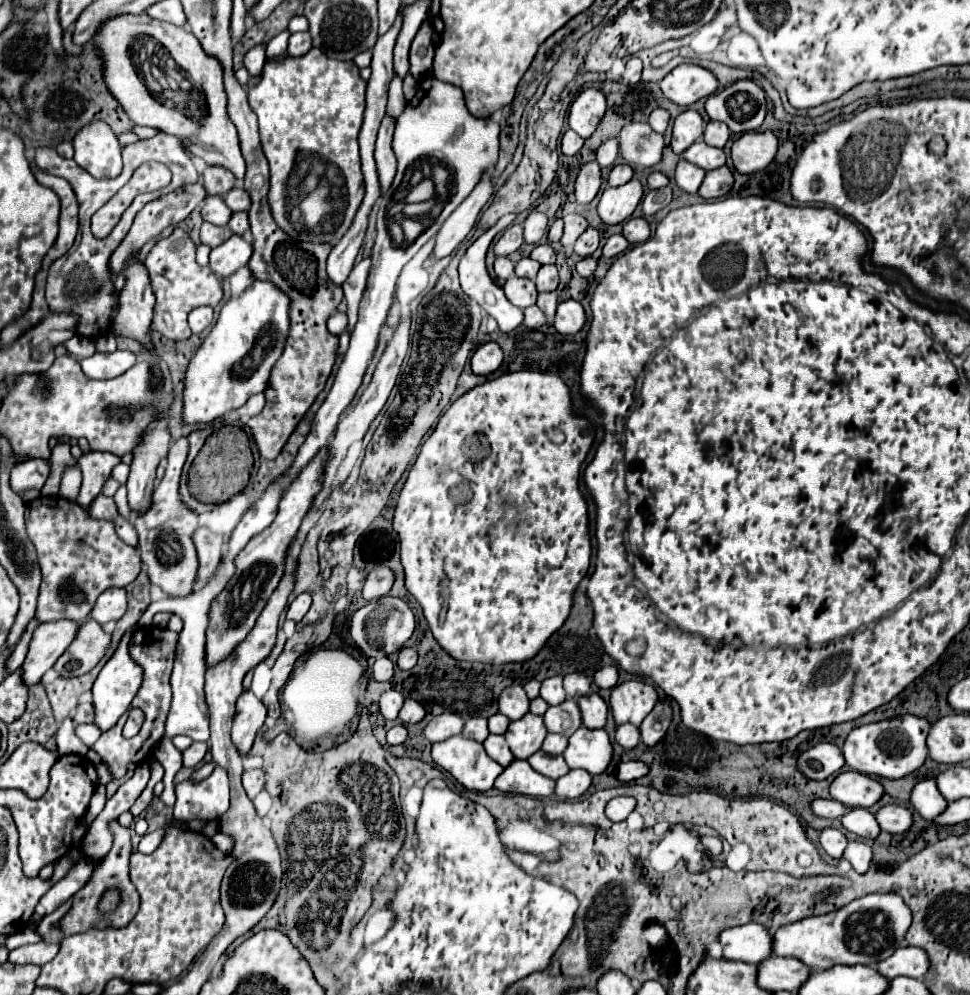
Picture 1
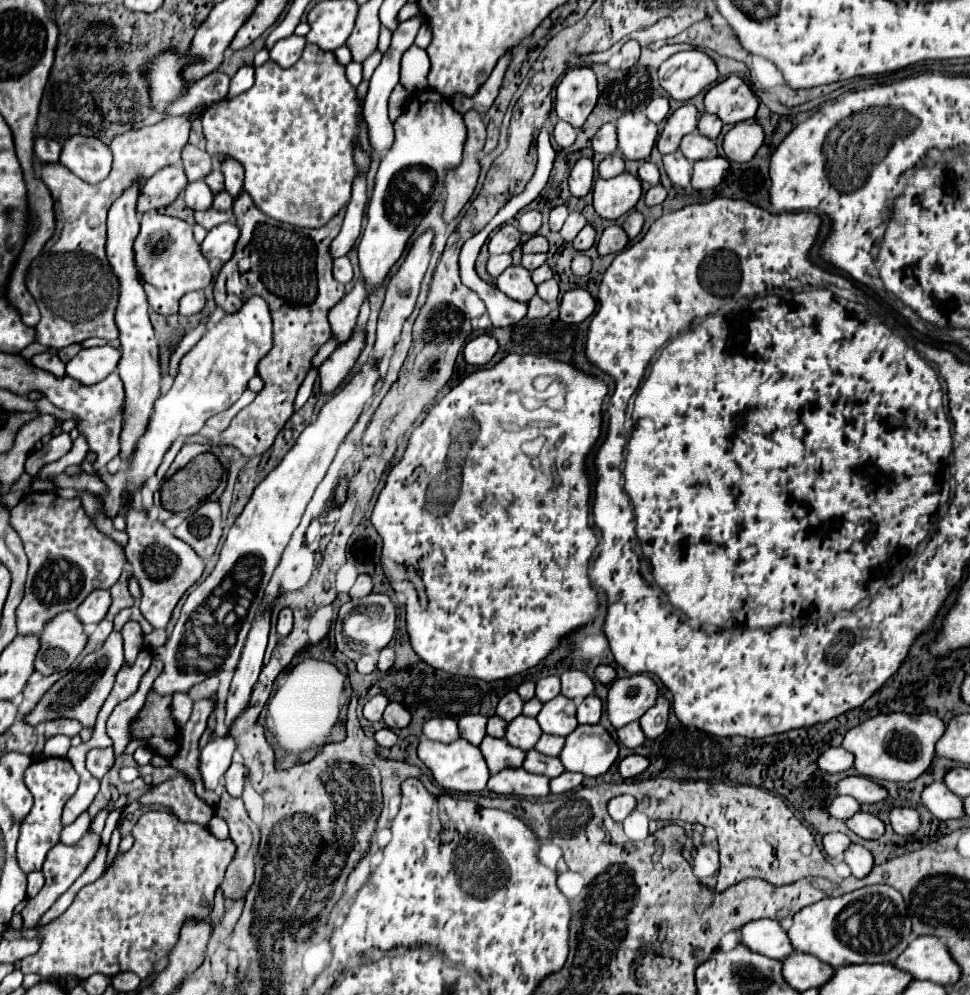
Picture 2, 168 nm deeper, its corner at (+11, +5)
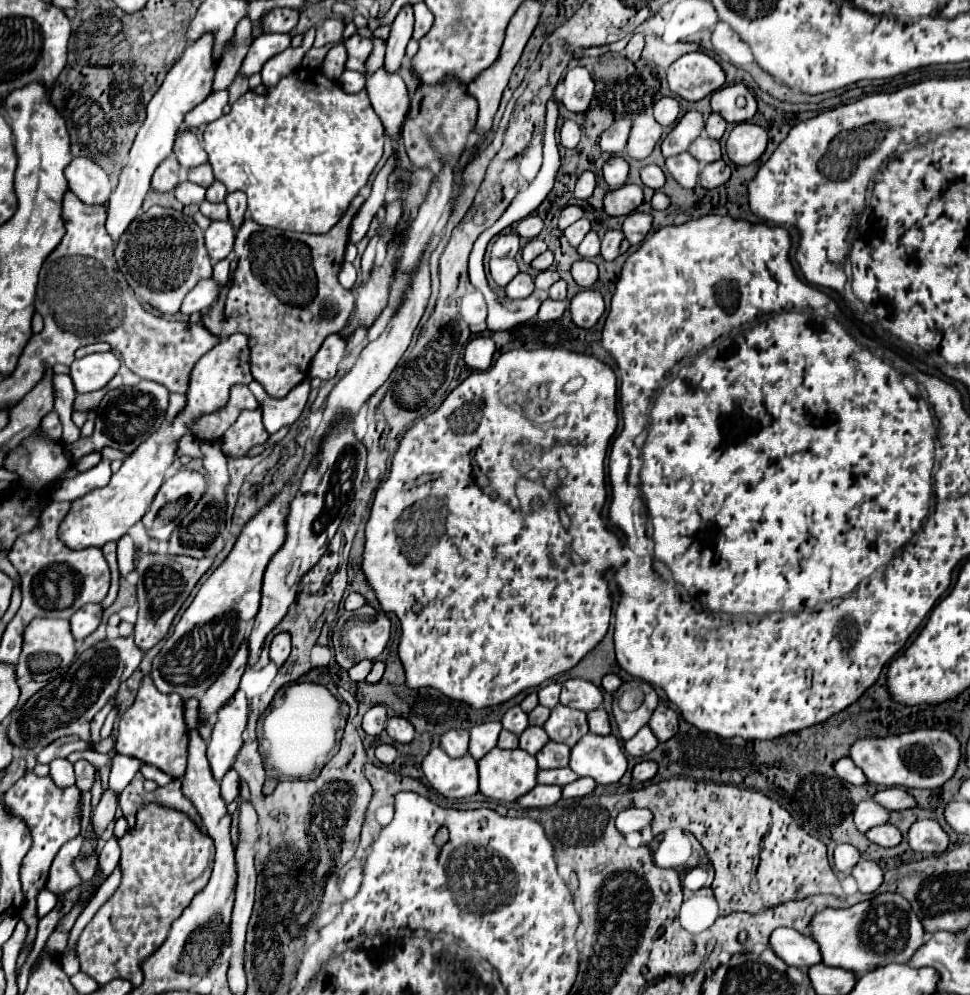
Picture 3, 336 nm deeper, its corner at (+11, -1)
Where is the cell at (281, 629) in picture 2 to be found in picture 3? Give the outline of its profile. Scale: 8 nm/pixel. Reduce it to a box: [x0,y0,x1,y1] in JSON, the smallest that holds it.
[271,633,291,665]

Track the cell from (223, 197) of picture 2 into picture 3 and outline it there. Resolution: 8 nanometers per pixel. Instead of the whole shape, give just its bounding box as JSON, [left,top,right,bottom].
[207,181,227,203]

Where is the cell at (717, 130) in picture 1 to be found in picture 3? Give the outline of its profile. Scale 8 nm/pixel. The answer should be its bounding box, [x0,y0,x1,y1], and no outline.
[705,113,727,141]

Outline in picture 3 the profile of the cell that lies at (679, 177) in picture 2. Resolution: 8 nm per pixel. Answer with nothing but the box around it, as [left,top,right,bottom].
[665,153,699,189]

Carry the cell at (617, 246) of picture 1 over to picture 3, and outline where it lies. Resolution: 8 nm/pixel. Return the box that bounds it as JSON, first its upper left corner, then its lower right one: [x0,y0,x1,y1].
[601,231,629,261]

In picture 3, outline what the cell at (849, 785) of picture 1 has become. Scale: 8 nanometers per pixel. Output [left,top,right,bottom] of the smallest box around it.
[871,787,915,811]

